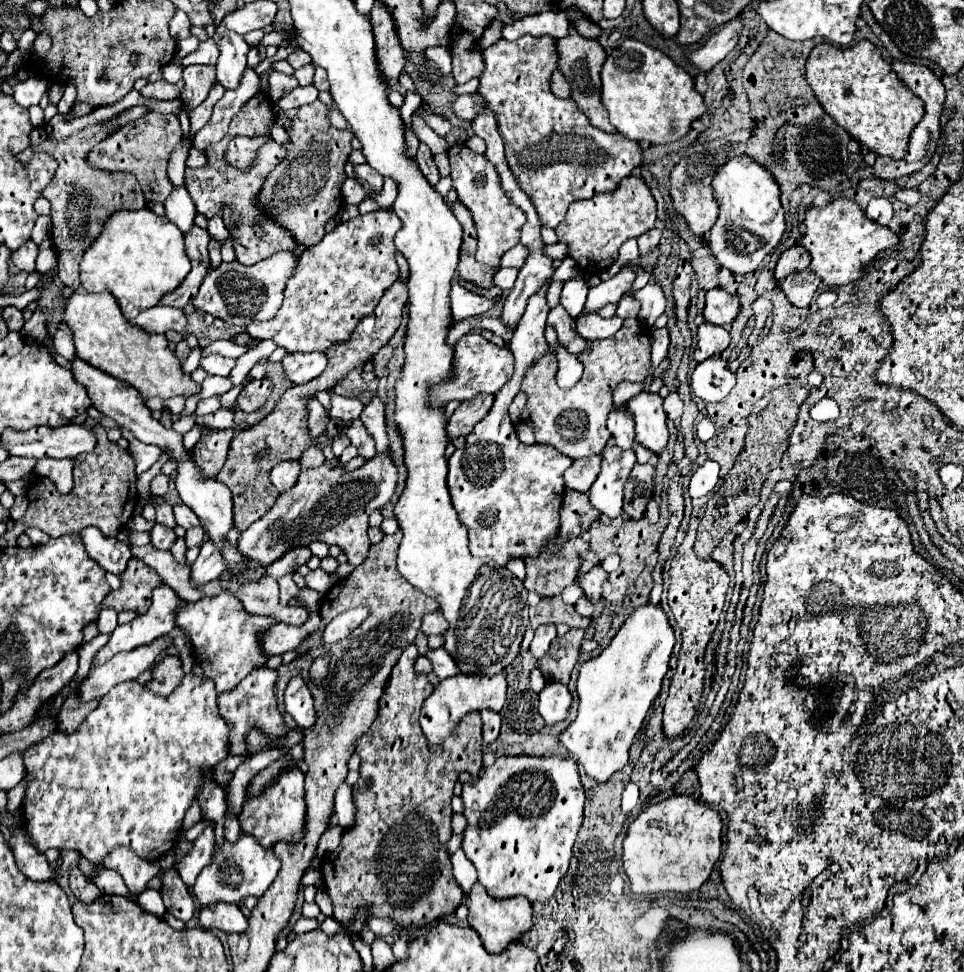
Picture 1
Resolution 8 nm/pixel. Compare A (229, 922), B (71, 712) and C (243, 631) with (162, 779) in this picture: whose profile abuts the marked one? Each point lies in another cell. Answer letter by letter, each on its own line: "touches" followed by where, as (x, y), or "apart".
A: apart
B: touches (80, 724)
C: touches (212, 682)

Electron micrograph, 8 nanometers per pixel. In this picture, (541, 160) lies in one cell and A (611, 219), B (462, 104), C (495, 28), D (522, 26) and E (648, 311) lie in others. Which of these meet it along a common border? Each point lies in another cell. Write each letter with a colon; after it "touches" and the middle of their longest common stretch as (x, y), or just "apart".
A: touches (591, 197)
B: touches (482, 97)
C: touches (492, 44)
D: touches (531, 36)
E: apart

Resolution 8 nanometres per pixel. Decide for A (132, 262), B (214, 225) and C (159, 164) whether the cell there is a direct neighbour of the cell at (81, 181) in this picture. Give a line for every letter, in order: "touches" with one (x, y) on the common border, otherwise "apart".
A: touches (98, 235)
B: apart
C: touches (116, 170)

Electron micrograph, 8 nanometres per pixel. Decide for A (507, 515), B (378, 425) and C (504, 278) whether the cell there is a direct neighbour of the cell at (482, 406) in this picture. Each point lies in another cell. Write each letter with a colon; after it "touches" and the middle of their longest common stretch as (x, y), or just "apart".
A: touches (484, 416)
B: apart
C: apart

